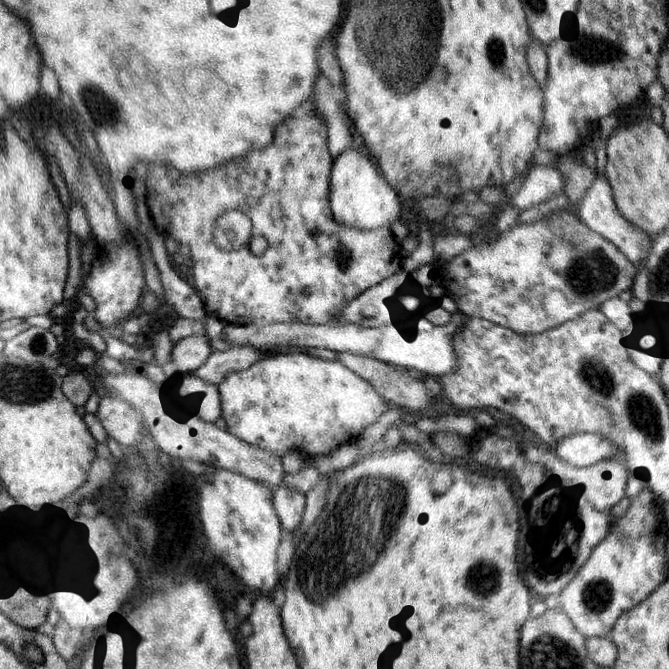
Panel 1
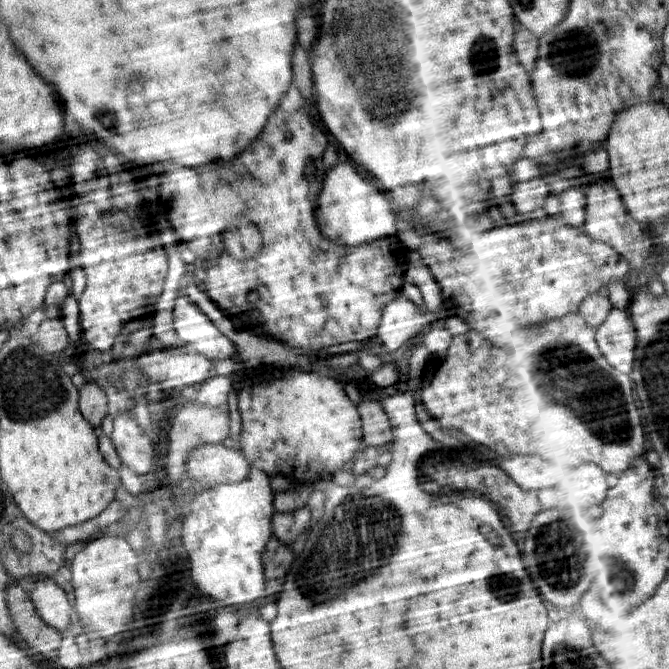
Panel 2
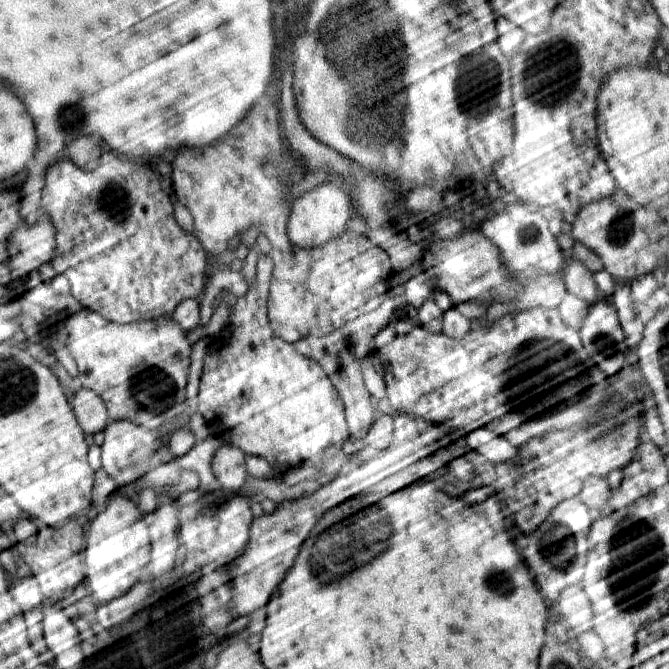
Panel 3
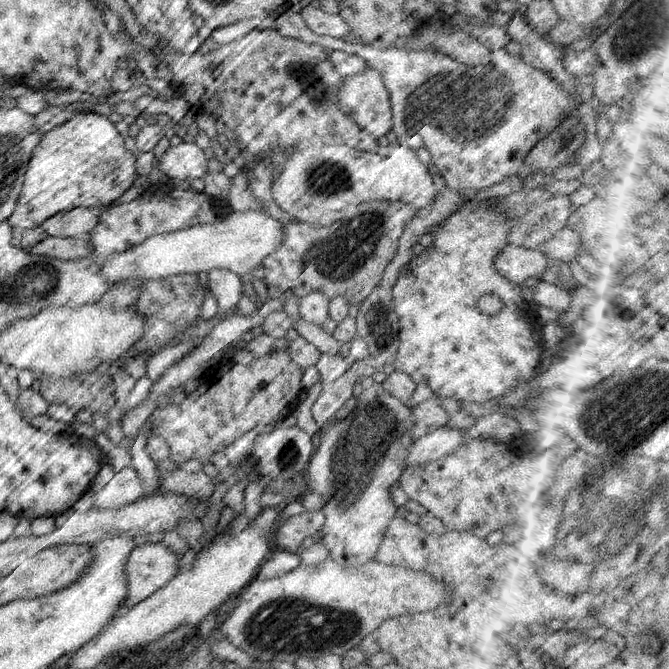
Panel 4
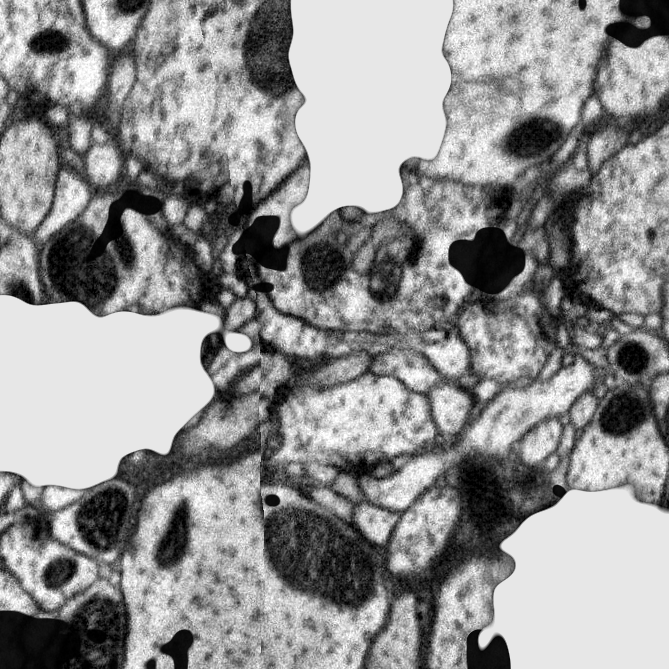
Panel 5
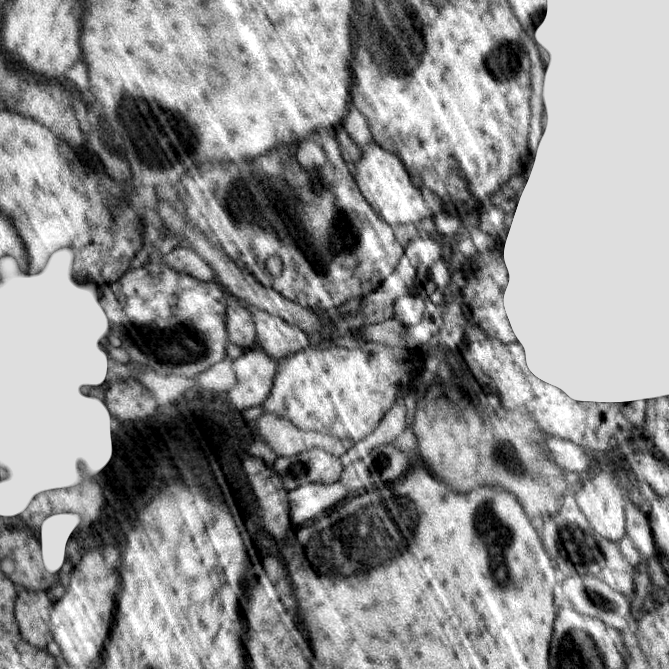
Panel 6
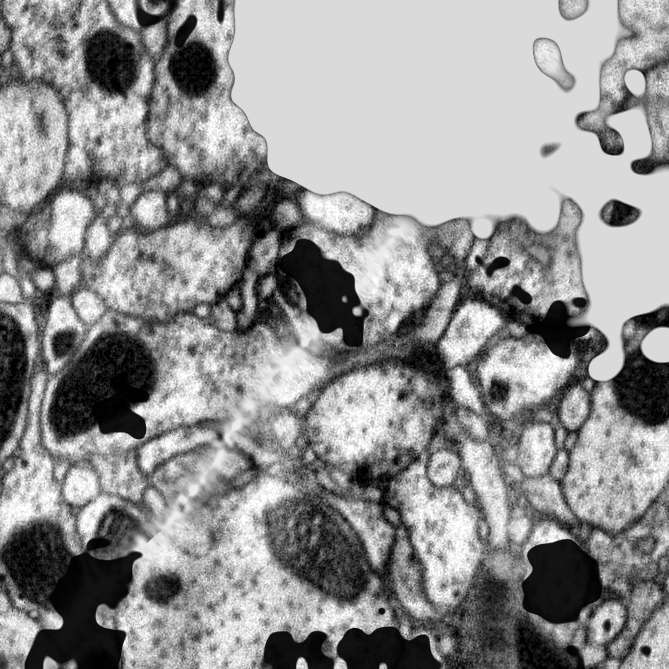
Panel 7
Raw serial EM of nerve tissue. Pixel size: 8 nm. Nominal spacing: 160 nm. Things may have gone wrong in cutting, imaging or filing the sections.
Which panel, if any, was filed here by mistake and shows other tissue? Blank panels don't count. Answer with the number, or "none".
4

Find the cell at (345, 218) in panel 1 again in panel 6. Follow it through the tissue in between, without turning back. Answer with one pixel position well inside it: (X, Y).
(380, 175)

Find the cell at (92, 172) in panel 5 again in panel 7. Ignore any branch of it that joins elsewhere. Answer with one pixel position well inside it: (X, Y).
(150, 212)

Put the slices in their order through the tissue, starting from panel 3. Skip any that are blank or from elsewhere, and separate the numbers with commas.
3, 7, 2, 1, 5, 6

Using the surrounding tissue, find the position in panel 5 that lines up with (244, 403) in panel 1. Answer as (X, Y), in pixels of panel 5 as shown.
(420, 424)

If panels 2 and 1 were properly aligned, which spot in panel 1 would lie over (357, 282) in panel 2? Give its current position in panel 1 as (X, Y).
(345, 270)

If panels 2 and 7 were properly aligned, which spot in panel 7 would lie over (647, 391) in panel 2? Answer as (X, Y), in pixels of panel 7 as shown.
(24, 393)

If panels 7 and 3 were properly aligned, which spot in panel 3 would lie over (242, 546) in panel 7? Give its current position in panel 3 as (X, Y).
(420, 539)

